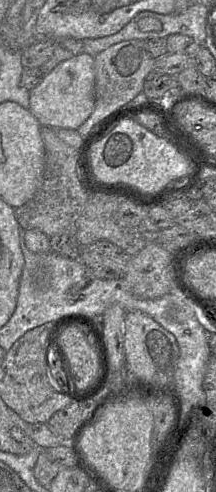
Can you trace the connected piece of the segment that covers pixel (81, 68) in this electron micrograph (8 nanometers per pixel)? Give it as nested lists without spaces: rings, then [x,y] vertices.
[[[80,53],[59,63],[29,92],[29,110],[41,127],[77,130],[90,117],[95,106],[94,56]]]

